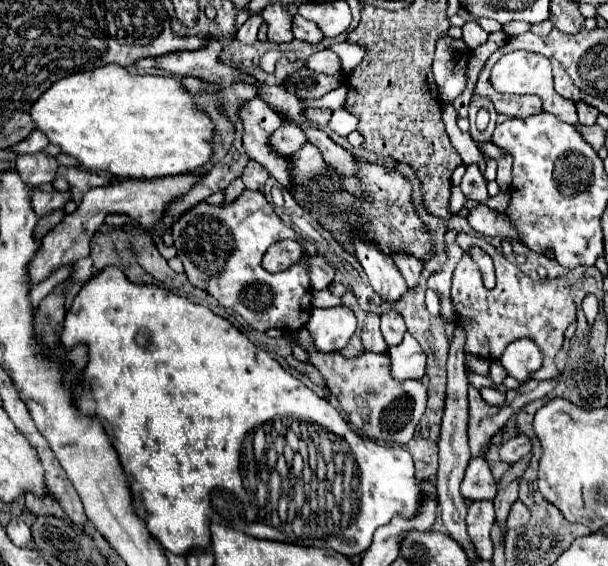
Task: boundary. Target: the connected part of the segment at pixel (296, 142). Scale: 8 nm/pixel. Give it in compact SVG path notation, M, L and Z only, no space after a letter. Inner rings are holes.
M283 123L275 131L275 137L271 137L271 145L275 145L275 149L279 149L279 153L287 153L287 155L295 153L305 143L307 143L305 133L297 125L287 125L287 123Z

